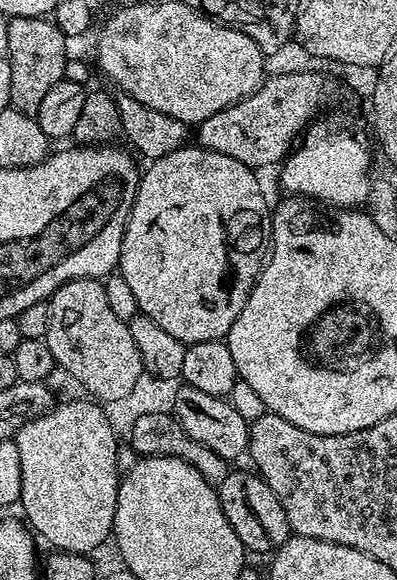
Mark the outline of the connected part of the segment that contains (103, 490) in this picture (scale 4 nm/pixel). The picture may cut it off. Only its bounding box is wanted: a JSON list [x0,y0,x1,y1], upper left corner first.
[17,399,119,554]

